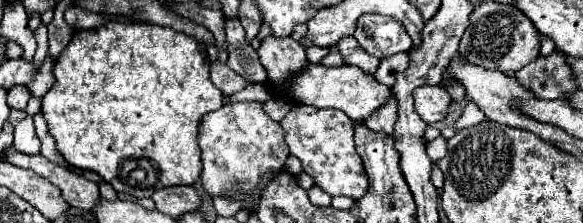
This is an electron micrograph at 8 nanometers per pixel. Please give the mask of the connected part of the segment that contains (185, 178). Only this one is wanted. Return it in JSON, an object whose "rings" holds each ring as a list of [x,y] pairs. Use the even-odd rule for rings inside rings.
{"rings":[[[107,22],[99,28],[91,30],[79,30],[71,42],[65,46],[61,56],[55,64],[55,84],[53,88],[43,96],[43,116],[49,126],[49,134],[55,138],[57,150],[61,156],[85,170],[97,172],[105,182],[109,182],[117,192],[127,192],[131,196],[153,196],[155,190],[167,188],[167,186],[181,186],[181,184],[195,184],[201,174],[201,148],[197,148],[197,132],[201,126],[201,116],[205,116],[211,110],[217,110],[223,106],[223,92],[215,88],[215,84],[209,78],[209,58],[205,52],[205,46],[199,40],[193,40],[191,36],[185,36],[183,32],[177,32],[173,28],[153,26],[153,24],[123,24],[123,22]]]}

